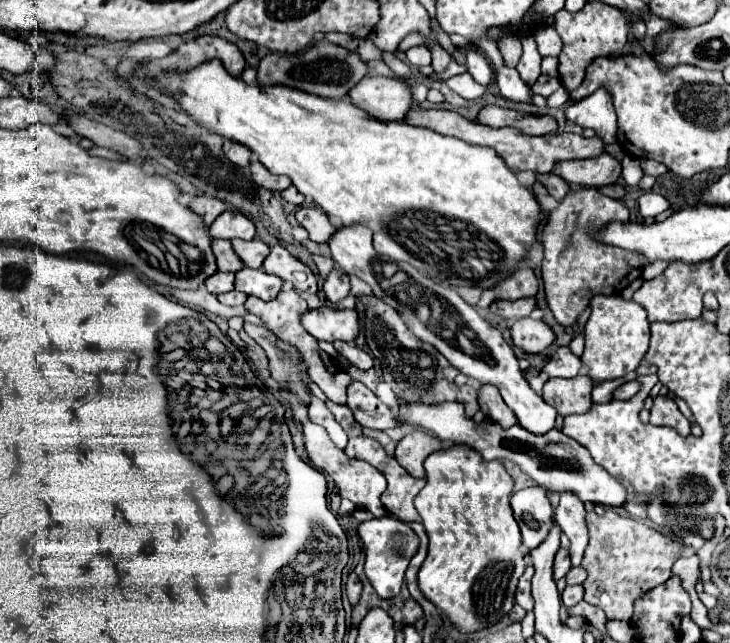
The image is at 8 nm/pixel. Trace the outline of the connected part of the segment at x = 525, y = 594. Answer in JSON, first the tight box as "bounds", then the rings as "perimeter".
{"bounds":[517,564,533,612],"perimeter":[[[529,564],[523,572],[523,576],[519,578],[519,586],[517,586],[517,604],[523,606],[527,612],[533,610],[533,596],[531,596],[531,576],[533,576],[533,566]]]}

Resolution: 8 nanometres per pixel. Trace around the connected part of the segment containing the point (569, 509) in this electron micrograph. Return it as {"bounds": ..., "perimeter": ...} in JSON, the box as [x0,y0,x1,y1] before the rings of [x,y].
{"bounds":[555,492,589,566],"perimeter":[[[571,492],[561,494],[561,500],[555,508],[555,522],[569,536],[571,562],[573,566],[579,566],[583,560],[583,552],[589,542],[589,536],[585,526],[585,508],[583,508],[583,502],[577,498],[577,494],[571,494]]]}

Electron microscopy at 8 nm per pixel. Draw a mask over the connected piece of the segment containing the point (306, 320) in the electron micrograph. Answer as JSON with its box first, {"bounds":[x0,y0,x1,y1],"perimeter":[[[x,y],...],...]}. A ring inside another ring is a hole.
{"bounds":[301,306,359,342],"perimeter":[[[321,306],[307,310],[301,316],[303,328],[317,340],[353,342],[359,334],[359,316],[355,310],[339,310],[335,306]]]}

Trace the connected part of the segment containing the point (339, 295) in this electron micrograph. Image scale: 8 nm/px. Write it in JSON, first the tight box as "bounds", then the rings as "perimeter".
{"bounds":[323,270,349,304],"perimeter":[[[331,270],[331,274],[327,276],[323,290],[327,294],[327,300],[333,304],[339,304],[339,300],[343,300],[349,294],[349,276],[345,276],[345,272],[341,270]]]}

